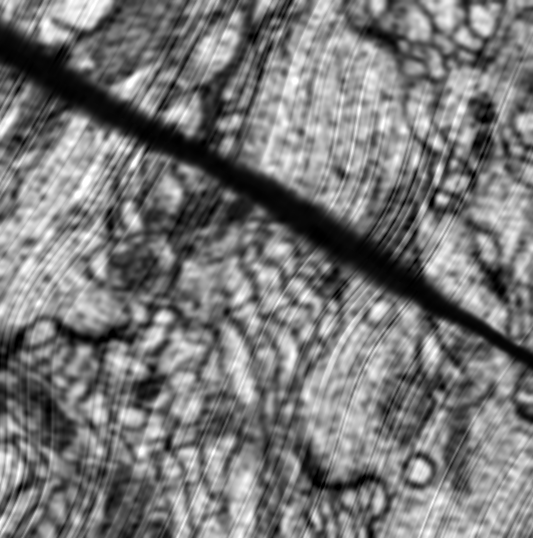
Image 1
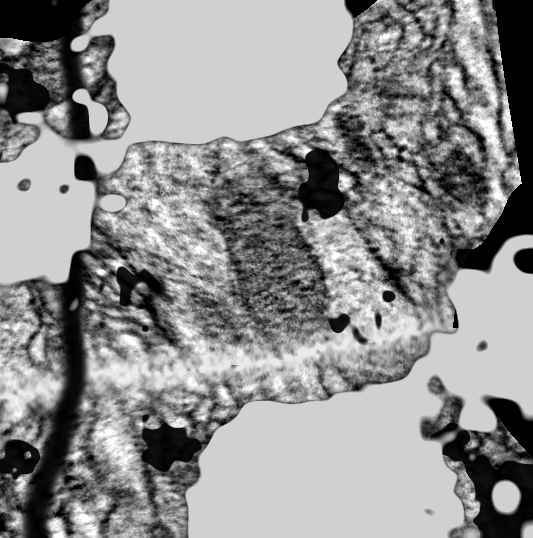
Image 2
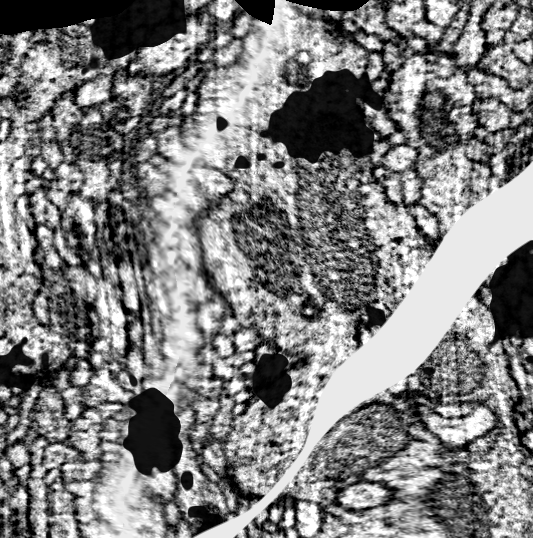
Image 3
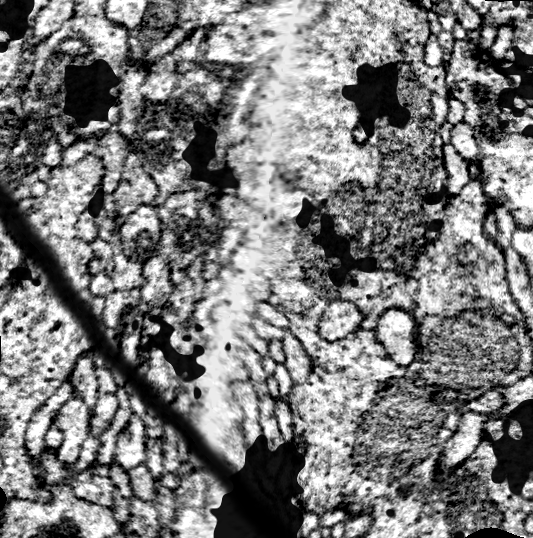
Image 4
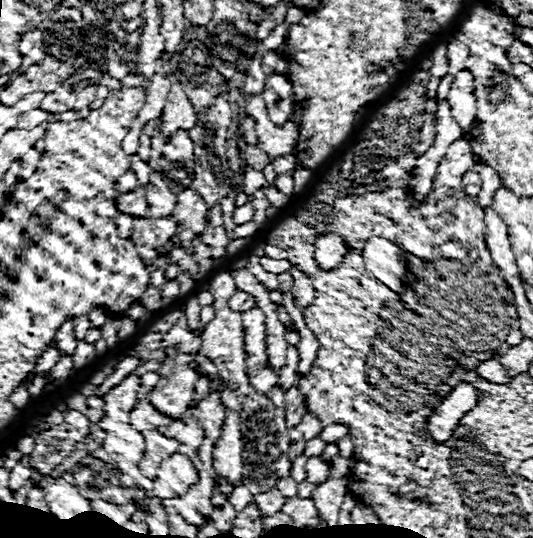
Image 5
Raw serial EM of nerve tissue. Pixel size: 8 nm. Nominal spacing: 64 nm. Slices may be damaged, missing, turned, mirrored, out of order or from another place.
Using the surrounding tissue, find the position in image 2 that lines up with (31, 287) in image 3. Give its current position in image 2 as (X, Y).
(27, 330)

